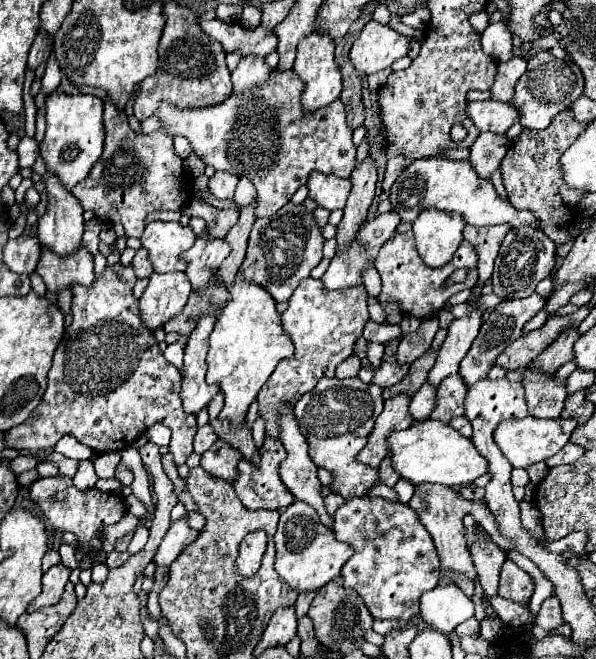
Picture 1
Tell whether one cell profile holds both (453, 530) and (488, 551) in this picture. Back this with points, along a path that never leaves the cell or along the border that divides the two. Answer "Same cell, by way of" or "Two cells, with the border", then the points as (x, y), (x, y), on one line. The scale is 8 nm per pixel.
Two cells, with the border (466, 529), (465, 532), (466, 541), (468, 542), (468, 551), (470, 552), (471, 558), (473, 559), (473, 564), (477, 573), (477, 577)

